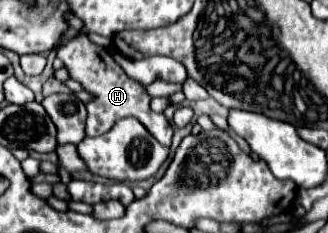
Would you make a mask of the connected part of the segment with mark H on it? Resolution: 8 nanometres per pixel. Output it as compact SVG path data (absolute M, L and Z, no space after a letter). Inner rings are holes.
M78 34L76 38L72 38L68 44L64 44L58 50L58 58L64 62L70 80L76 80L82 84L82 88L92 94L94 98L90 102L86 102L86 110L88 110L88 118L86 118L86 134L88 136L100 136L106 134L118 120L122 118L136 118L140 120L146 130L164 146L170 146L172 142L172 126L166 120L164 114L156 114L150 108L150 94L146 92L144 84L140 84L138 80L130 78L110 56L110 52L102 46L96 46L94 42L90 42L90 38L86 34Z

